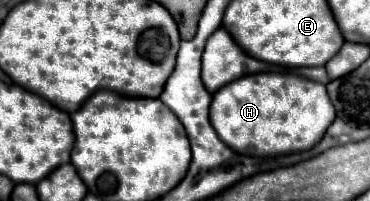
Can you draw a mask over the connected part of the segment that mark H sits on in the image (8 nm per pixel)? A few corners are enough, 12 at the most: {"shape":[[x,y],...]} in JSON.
{"shape":[[253,74],[213,94],[235,152],[307,152],[335,120],[323,84]]}

